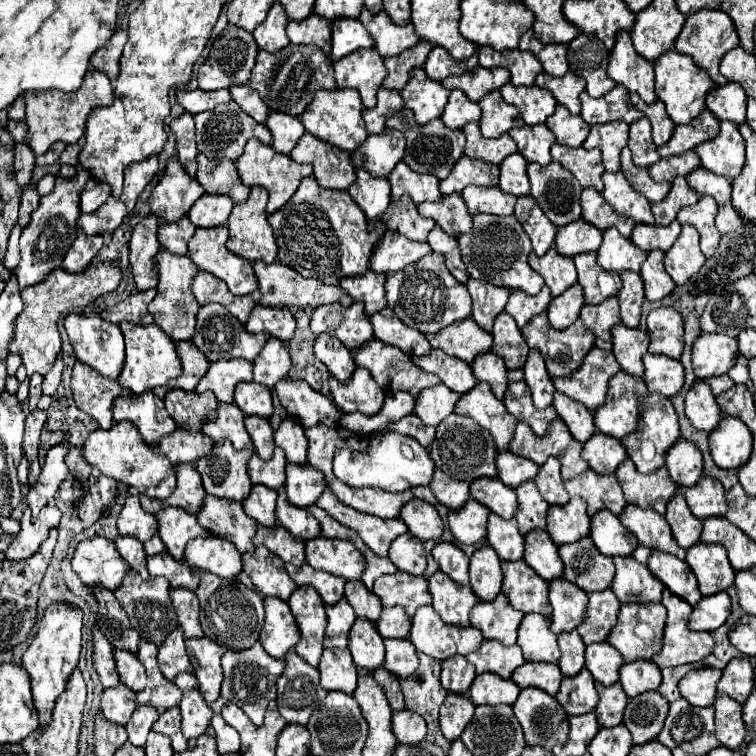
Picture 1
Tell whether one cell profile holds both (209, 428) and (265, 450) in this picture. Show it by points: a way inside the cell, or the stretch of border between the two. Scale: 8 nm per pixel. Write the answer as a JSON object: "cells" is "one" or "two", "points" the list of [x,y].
{"cells":"two","points":[[246,417],[244,419],[244,423],[247,427],[247,430],[249,431],[249,434],[251,435],[251,438],[253,439],[255,453]]}

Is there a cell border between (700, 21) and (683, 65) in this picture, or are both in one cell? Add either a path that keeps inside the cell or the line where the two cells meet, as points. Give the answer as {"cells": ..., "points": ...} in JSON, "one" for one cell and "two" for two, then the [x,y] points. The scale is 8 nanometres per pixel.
{"cells":"two","points":[[674,49],[677,52],[681,52],[681,54],[691,56],[699,68],[706,70],[709,78],[716,84],[716,87]]}

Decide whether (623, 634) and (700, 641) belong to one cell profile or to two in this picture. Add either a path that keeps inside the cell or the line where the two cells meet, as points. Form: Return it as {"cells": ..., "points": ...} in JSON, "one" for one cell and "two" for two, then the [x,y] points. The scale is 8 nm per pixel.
{"cells":"two","points":[[652,660],[653,656],[656,656],[663,649],[664,629],[666,624],[667,611],[665,606],[663,606],[661,602]]}

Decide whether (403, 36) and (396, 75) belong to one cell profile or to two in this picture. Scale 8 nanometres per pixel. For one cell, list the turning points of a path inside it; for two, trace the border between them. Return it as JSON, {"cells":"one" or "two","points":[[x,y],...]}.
{"cells":"two","points":[[384,57],[398,56],[399,54],[401,54],[401,52],[404,52],[405,50],[412,48],[415,44],[418,44],[422,39]]}

